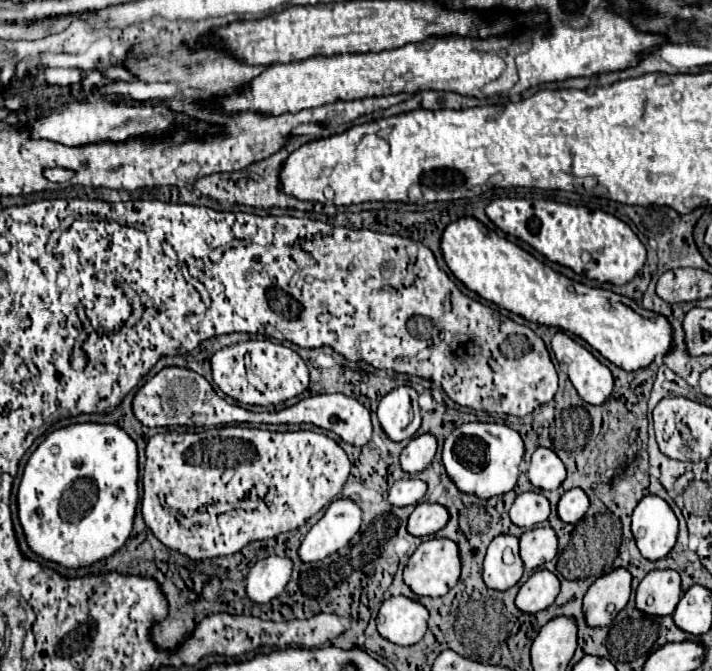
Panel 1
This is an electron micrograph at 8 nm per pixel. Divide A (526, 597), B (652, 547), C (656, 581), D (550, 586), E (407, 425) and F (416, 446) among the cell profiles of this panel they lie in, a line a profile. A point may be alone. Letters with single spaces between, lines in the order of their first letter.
A D
B
C
E
F

